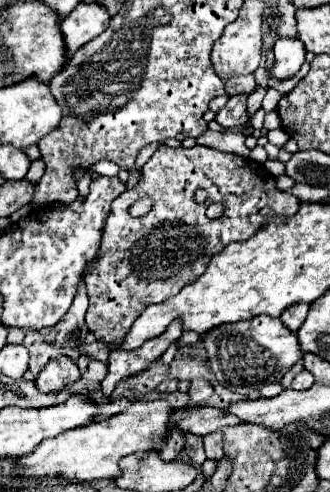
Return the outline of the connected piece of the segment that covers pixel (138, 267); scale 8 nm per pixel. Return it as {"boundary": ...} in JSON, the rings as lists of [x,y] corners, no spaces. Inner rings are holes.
{"boundary":[[[161,144],[149,158],[149,162],[141,168],[141,174],[143,178],[135,188],[125,190],[115,198],[103,230],[101,250],[97,254],[99,266],[95,266],[95,270],[91,270],[91,274],[87,274],[85,278],[89,294],[89,310],[85,322],[89,332],[103,344],[119,346],[119,342],[123,342],[127,332],[131,330],[133,322],[149,304],[157,304],[179,294],[185,284],[197,280],[207,270],[211,258],[217,256],[229,242],[251,238],[263,226],[263,222],[275,216],[293,216],[301,204],[293,194],[279,190],[275,178],[251,158],[219,152],[215,148],[199,144],[193,148],[169,148]],[[197,188],[205,188],[209,194],[203,204],[197,204],[193,198],[193,192]],[[141,198],[151,198],[153,208],[141,218],[129,216],[129,206]],[[215,202],[221,202],[225,206],[225,212],[219,218],[211,220],[205,212]]]}

